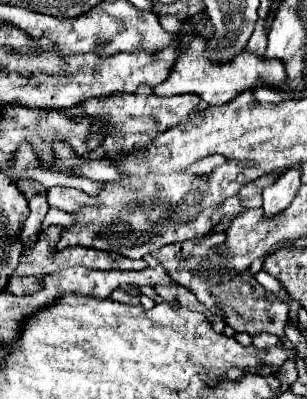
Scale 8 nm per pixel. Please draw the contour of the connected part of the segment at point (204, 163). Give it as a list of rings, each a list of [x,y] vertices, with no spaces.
[[[213,154],[213,156],[207,156],[207,158],[201,158],[197,162],[193,162],[189,168],[187,168],[187,174],[211,174],[219,164],[223,164],[225,158],[221,154]]]

